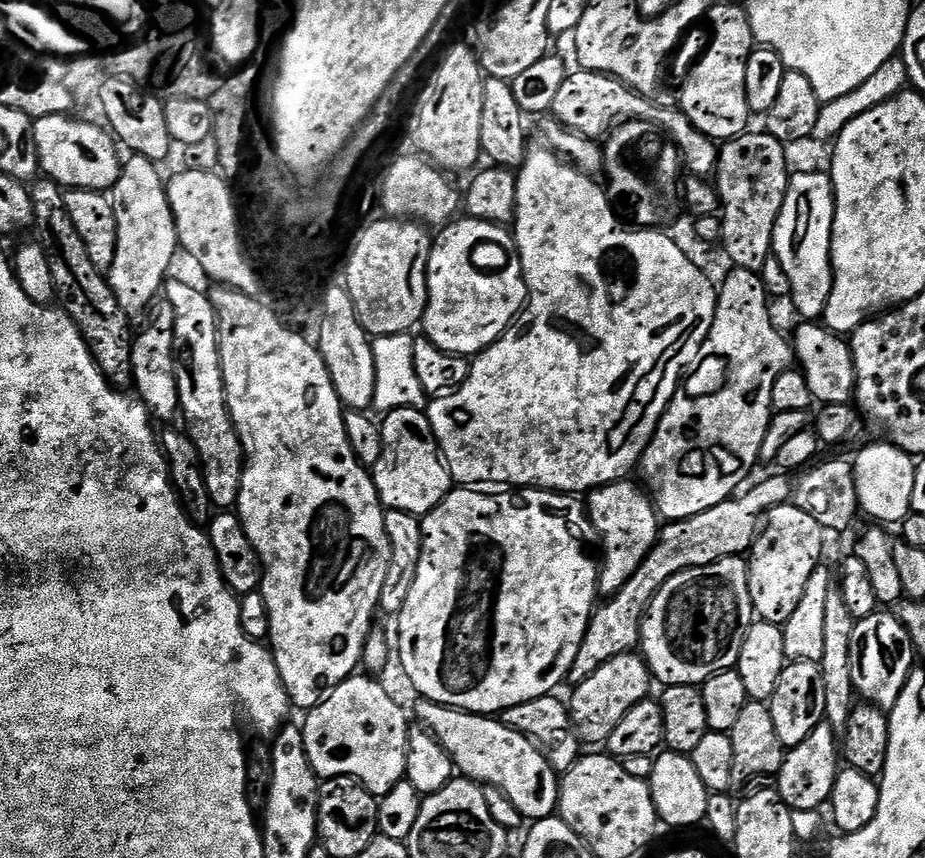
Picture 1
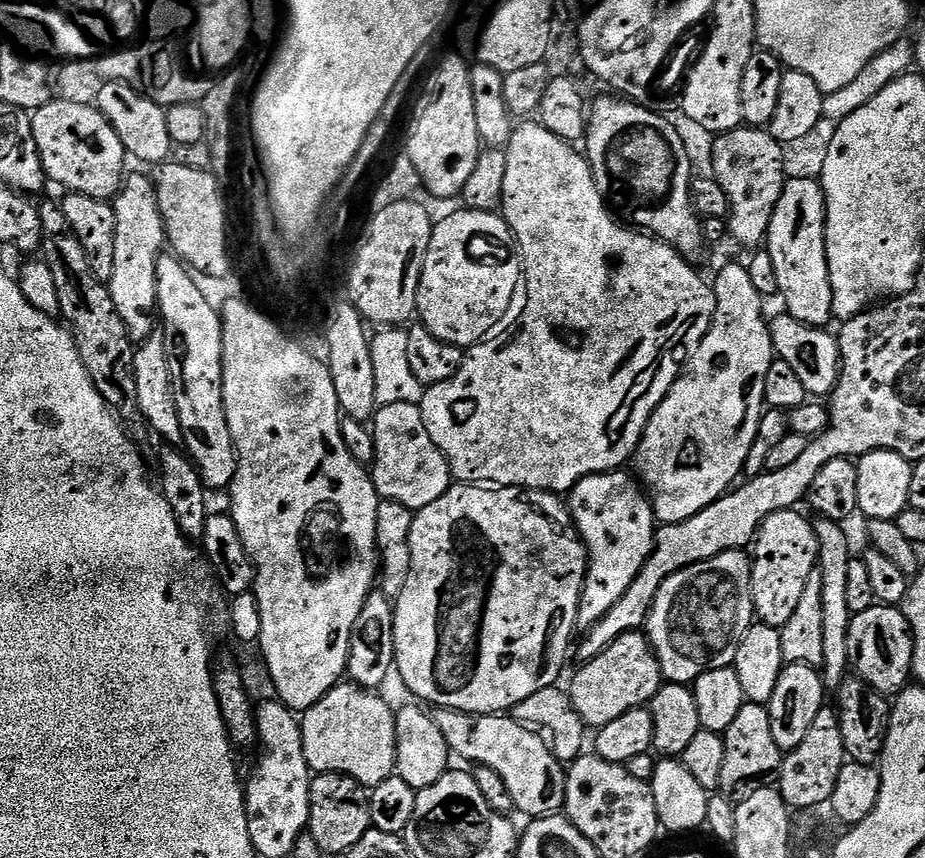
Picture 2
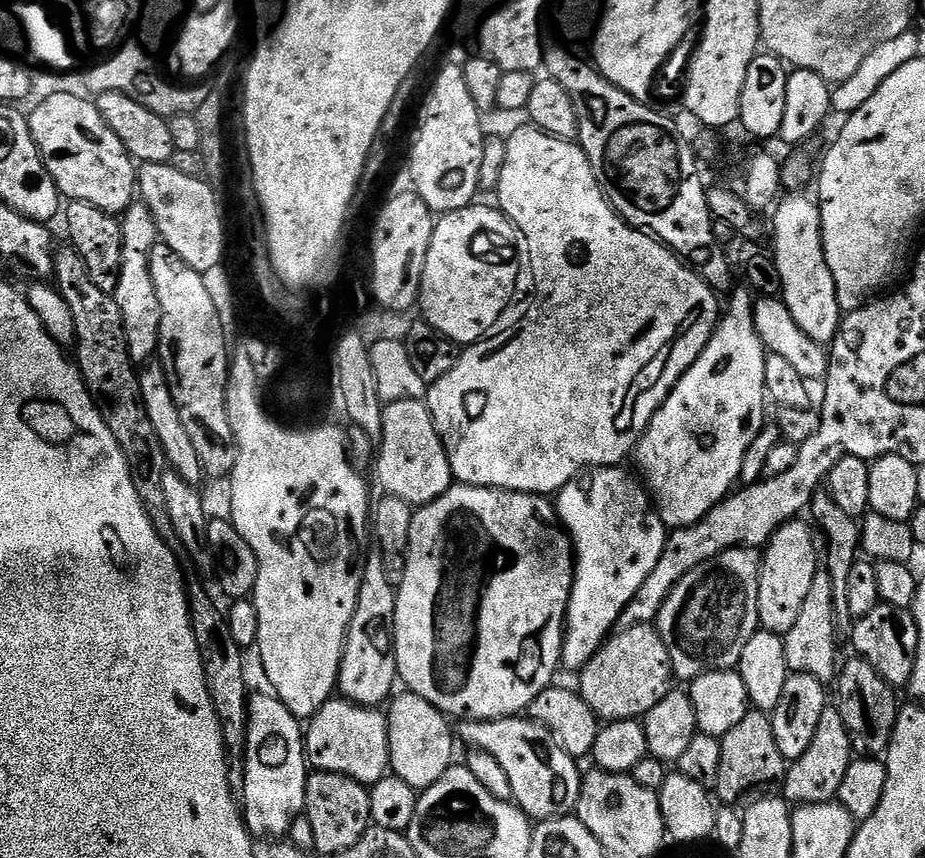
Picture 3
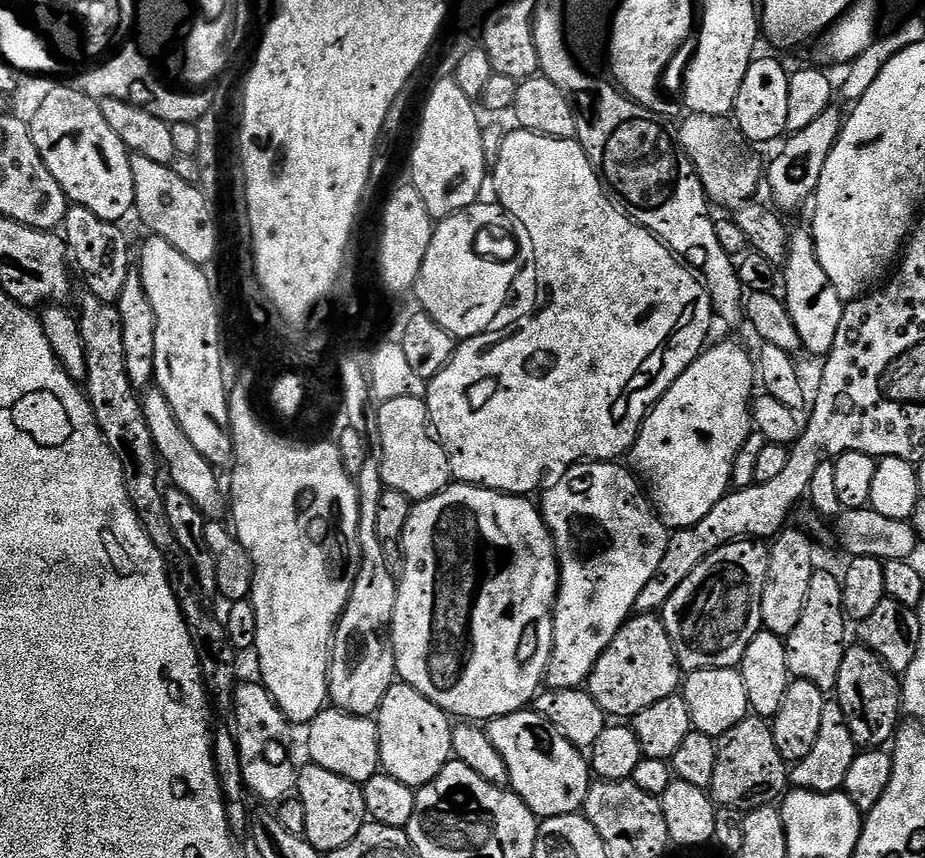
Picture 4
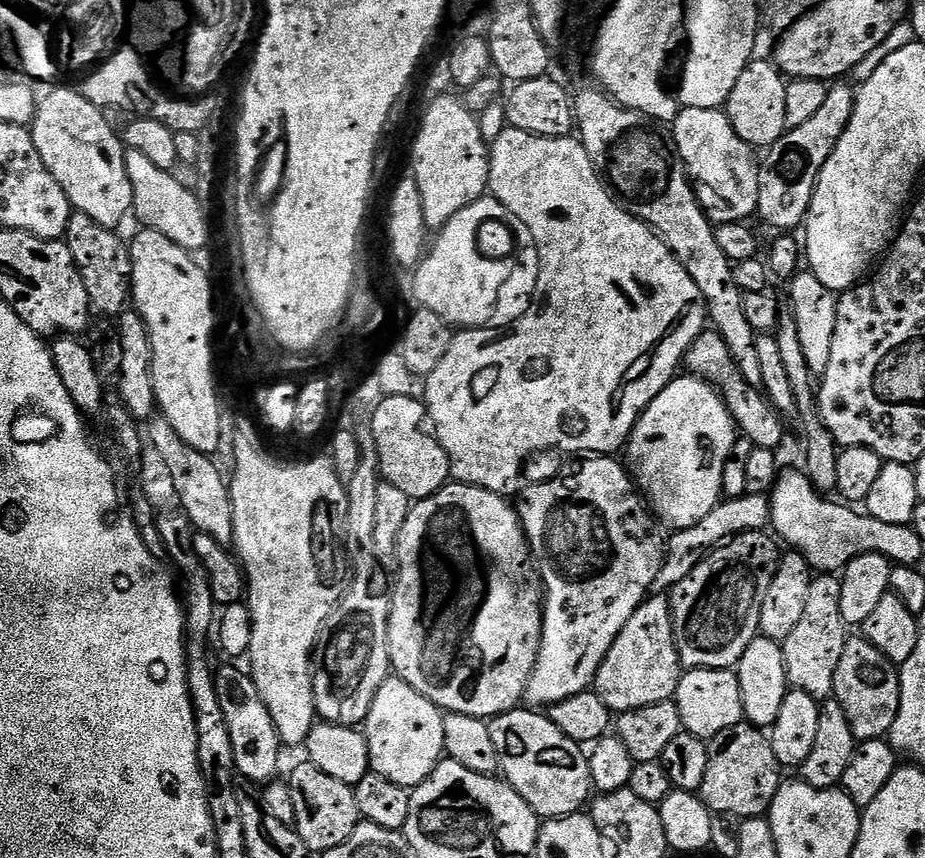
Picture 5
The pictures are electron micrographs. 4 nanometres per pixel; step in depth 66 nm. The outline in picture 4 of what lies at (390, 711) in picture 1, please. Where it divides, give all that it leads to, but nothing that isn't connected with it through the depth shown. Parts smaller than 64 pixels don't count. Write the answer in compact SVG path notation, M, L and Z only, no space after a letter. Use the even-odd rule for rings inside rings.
M328 706L312 719L312 723L307 725L306 732L308 732L307 759L311 763L361 786L381 771L375 719L351 716L349 712L341 712L338 708Z

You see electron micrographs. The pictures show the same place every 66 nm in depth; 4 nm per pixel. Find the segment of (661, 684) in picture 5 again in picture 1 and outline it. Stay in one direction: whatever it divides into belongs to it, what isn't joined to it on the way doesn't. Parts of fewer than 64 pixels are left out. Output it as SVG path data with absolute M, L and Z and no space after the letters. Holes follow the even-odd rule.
M635 651L623 652L618 658L610 658L590 678L575 685L571 690L570 711L572 713L572 727L576 729L576 735L585 745L603 745L614 732L614 728L622 722L622 718L630 713L634 706L649 699L648 692L654 685L654 677L643 655Z

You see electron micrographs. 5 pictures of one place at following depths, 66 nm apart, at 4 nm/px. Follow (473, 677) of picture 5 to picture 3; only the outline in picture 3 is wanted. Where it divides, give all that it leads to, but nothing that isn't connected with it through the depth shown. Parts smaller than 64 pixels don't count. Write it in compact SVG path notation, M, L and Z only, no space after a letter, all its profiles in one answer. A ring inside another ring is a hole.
M453 483L451 488L447 488L438 499L430 501L428 504L417 507L412 513L412 521L410 522L410 538L408 539L408 550L404 561L404 570L398 580L398 591L396 594L396 626L394 629L394 639L396 641L396 671L399 679L402 681L403 687L409 692L426 698L426 702L430 702L438 711L443 712L449 718L461 716L461 721L470 720L507 720L509 718L519 717L521 714L527 713L530 702L534 702L534 698L538 698L538 694L542 694L542 690L553 687L556 671L561 671L562 657L564 655L564 625L568 615L568 603L570 602L570 594L572 593L572 580L576 577L574 567L574 549L571 540L556 537L556 532L540 517L540 512L553 511L554 504L551 499L543 496L534 496L530 492L505 492L498 488L479 488L478 486L470 486L469 484Z

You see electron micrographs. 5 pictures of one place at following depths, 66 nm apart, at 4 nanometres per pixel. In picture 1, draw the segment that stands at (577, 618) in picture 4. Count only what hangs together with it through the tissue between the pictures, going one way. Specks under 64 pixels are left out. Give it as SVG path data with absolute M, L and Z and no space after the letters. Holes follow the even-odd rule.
M625 478L612 484L604 484L601 488L593 488L586 496L588 517L592 519L596 535L602 544L604 540L598 589L599 595L604 598L620 590L634 574L634 570L642 566L642 562L656 545L656 537L662 527L656 505L650 499L649 493L639 483L631 484L630 481L631 479Z

